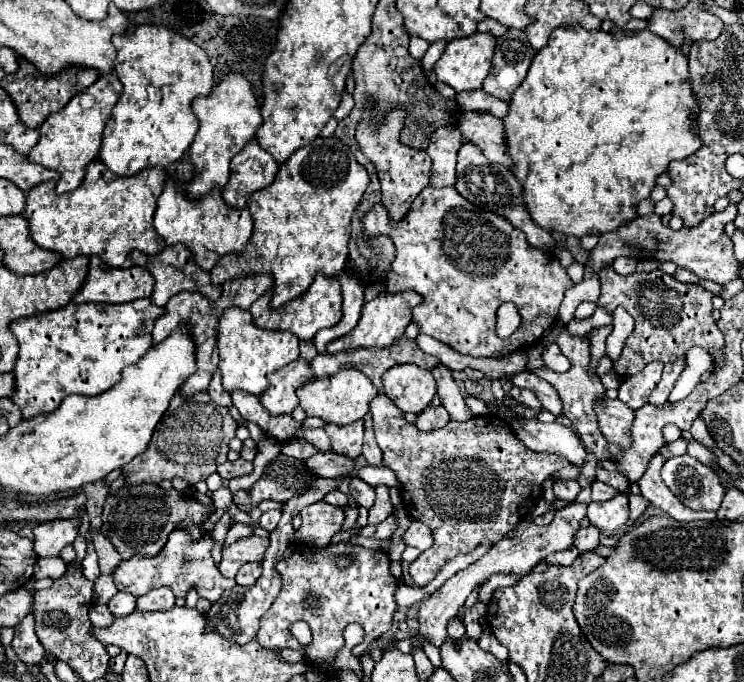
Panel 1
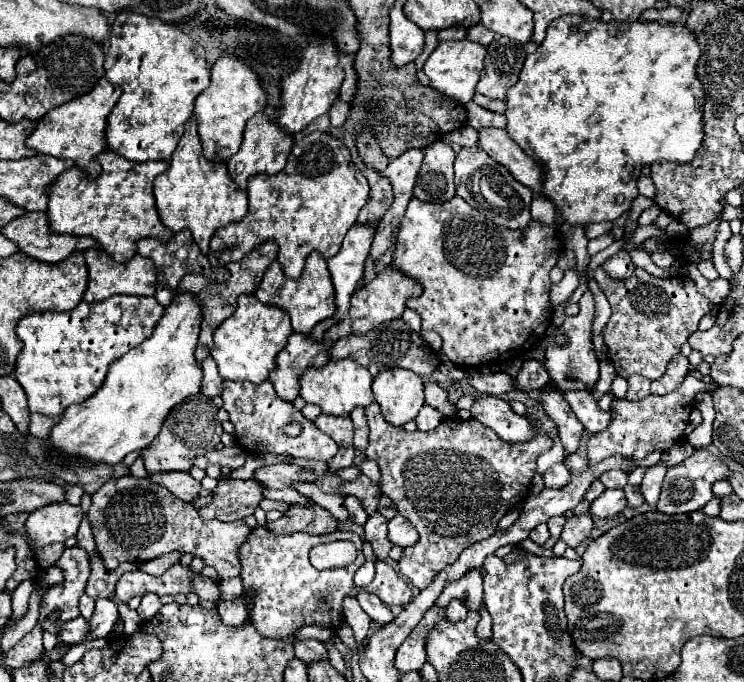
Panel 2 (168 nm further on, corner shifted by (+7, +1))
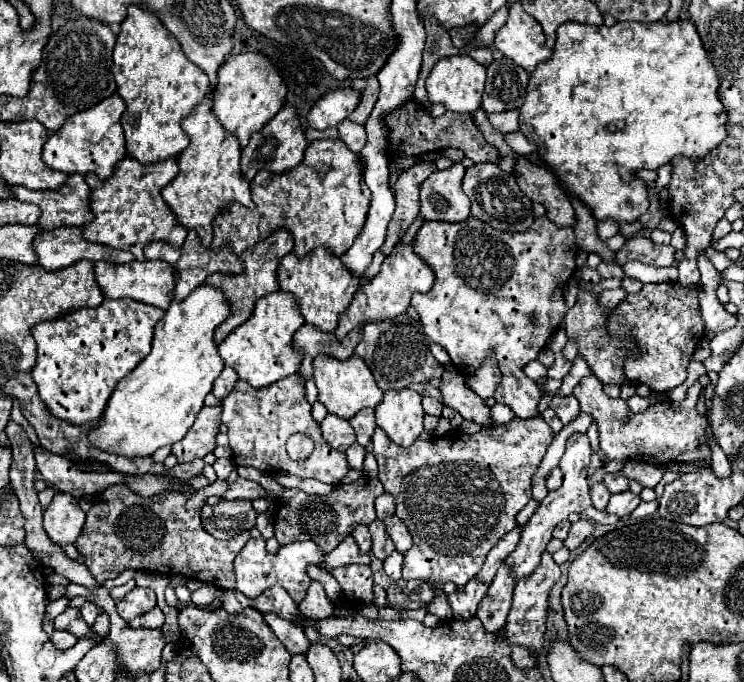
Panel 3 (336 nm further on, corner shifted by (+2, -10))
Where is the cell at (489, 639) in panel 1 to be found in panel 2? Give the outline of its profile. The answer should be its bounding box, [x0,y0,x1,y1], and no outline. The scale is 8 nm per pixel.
[476,609,492,639]

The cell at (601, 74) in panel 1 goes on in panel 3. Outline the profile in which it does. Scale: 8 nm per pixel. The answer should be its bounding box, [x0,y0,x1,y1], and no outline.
[521,20,727,224]

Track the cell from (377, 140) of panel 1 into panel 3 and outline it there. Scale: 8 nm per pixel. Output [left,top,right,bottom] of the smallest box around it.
[381,162,437,254]

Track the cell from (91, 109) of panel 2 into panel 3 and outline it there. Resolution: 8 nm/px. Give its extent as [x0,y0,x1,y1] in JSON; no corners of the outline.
[43,94,127,180]

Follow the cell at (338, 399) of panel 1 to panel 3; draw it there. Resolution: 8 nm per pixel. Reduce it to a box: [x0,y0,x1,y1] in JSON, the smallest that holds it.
[313,354,383,420]

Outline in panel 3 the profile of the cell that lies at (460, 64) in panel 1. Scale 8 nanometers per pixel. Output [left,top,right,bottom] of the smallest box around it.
[425,56,485,114]

